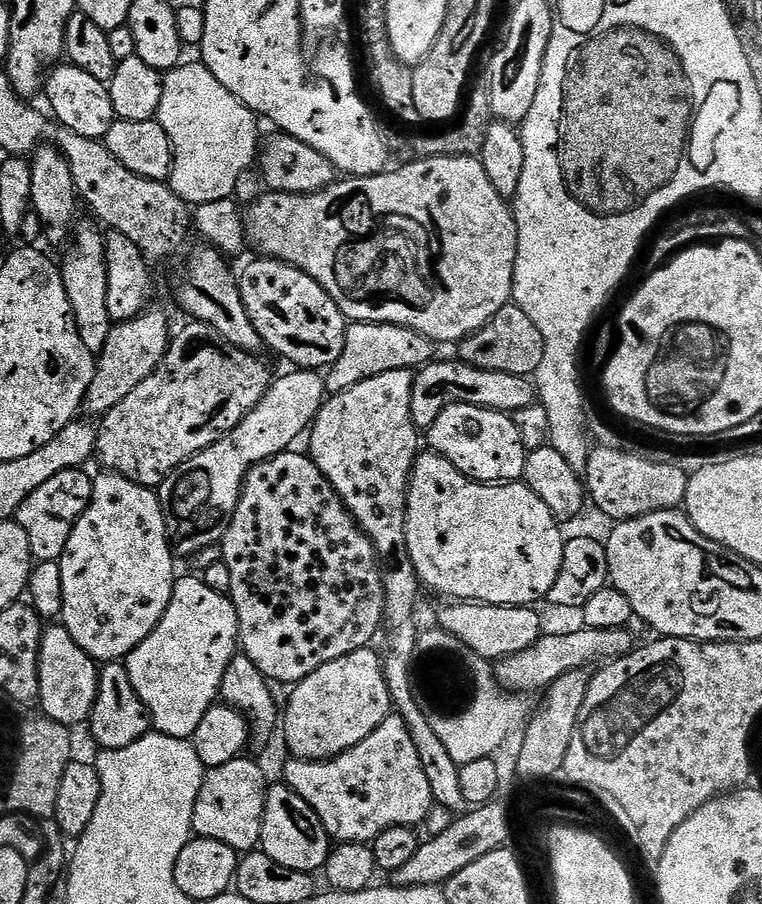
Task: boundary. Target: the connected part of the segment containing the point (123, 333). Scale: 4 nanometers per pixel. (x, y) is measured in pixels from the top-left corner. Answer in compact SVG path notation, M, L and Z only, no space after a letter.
M155 306L141 312L133 320L113 323L110 338L106 338L106 346L102 346L98 354L96 373L90 382L90 390L86 390L84 395L83 411L88 411L89 417L100 418L114 406L118 406L118 402L122 402L122 398L126 398L126 394L130 394L134 386L150 378L150 374L168 353L169 343L168 316Z

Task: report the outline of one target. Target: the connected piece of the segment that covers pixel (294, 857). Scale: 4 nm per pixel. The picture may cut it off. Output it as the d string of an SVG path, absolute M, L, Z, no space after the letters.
M277 782L268 789L259 847L267 856L274 858L274 862L286 866L289 870L316 874L328 860L330 837L318 814L314 814L314 810L310 810L310 806L306 806L306 802L298 798L298 794L294 794L294 790L290 790L287 784Z

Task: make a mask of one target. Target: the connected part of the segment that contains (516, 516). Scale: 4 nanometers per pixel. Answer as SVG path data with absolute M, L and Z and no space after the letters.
M424 450L419 453L412 467L412 475L408 478L408 513L404 519L404 525L406 526L406 546L408 547L408 553L410 558L414 562L414 570L416 571L416 576L420 579L421 585L425 589L428 588L432 592L437 592L440 596L449 596L449 601L452 602L475 602L478 604L519 604L521 606L532 606L537 602L535 600L543 601L548 595L550 586L554 586L554 578L558 578L558 570L562 570L562 554L564 553L564 542L566 539L565 533L560 533L560 528L562 528L561 521L557 520L554 513L550 510L550 506L546 506L546 502L542 502L542 498L538 498L538 494L534 494L534 490L530 490L527 484L523 482L501 482L499 484L481 484L474 480L469 480L468 477L463 476L457 468L450 463L446 458L442 458L437 452L431 450Z

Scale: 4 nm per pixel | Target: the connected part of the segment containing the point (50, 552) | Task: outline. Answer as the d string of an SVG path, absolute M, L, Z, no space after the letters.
M71 468L62 470L62 474L54 474L50 482L38 486L38 490L34 490L34 494L30 494L30 498L26 498L26 502L22 502L16 511L16 523L22 526L22 530L26 530L26 538L30 538L33 561L59 561L66 550L66 542L70 542L70 534L78 518L92 501L93 477L86 473L84 468Z

